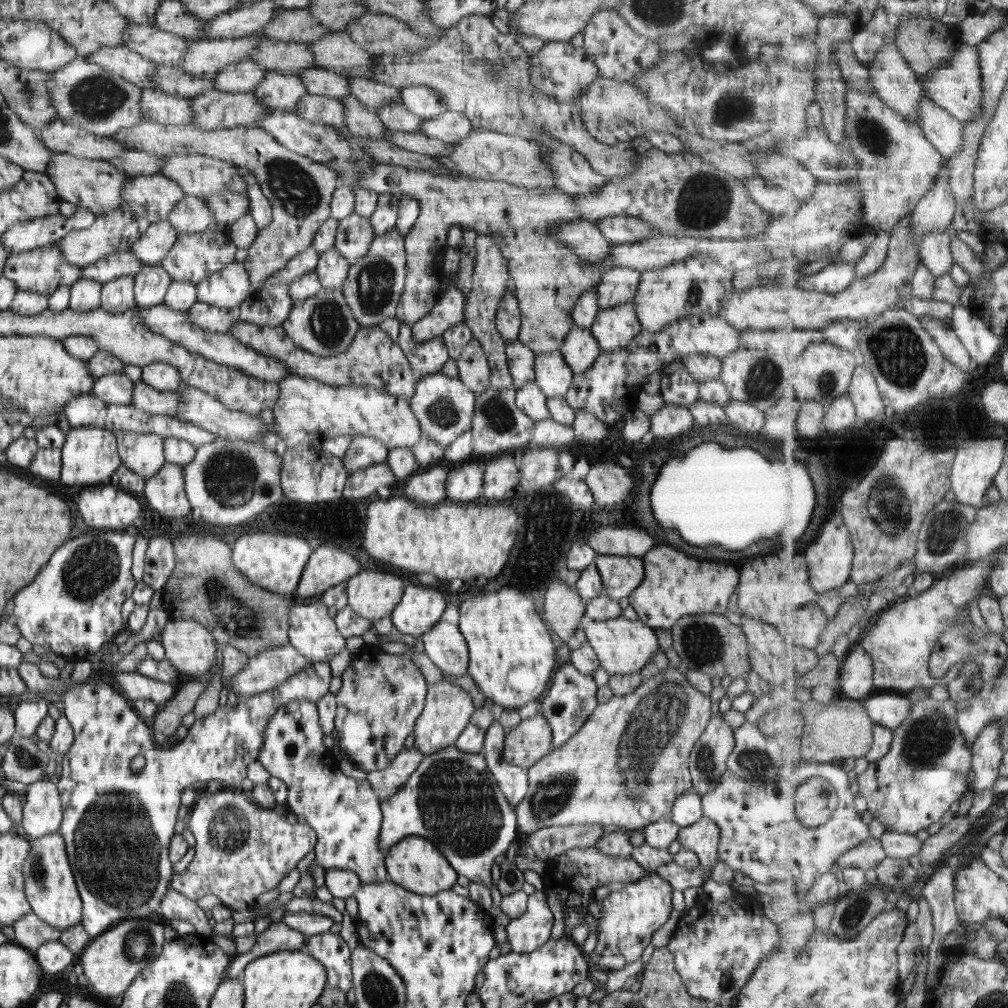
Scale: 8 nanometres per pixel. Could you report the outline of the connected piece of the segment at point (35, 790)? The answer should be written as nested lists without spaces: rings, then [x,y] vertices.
[[[48,777],[24,786],[22,797],[22,828],[29,839],[58,833],[63,819],[63,808],[57,784]]]

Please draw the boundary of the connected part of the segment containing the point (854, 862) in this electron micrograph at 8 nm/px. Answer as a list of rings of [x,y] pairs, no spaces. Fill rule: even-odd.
[[[874,837],[870,840],[865,840],[860,846],[848,851],[838,863],[842,870],[851,866],[859,866],[866,870],[872,870],[876,869],[888,857],[889,854],[884,846],[883,840]]]

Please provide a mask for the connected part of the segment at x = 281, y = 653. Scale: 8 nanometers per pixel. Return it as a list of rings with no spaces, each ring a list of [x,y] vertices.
[[[291,644],[273,647],[250,658],[247,666],[224,685],[228,690],[232,687],[238,697],[252,696],[276,688],[300,672],[308,661]]]

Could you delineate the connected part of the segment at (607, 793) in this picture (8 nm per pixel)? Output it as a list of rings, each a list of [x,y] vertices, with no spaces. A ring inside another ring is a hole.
[[[670,667],[661,675],[661,680],[658,676],[653,676],[651,679],[644,679],[643,683],[634,692],[625,694],[624,696],[613,696],[606,703],[597,703],[588,720],[578,729],[576,734],[572,735],[572,738],[569,738],[562,746],[555,748],[528,769],[529,787],[526,796],[514,808],[518,833],[530,834],[531,832],[536,832],[536,830],[552,825],[592,825],[594,823],[599,823],[603,826],[608,826],[608,824],[614,826],[615,824],[619,829],[626,829],[626,831],[631,832],[633,829],[644,829],[645,826],[653,822],[663,820],[664,814],[671,812],[677,796],[692,791],[693,784],[691,774],[689,773],[690,753],[712,717],[712,705],[713,703],[710,701],[709,695],[702,694],[699,690],[696,690],[687,681],[687,676],[683,674],[681,668],[674,670]]]

